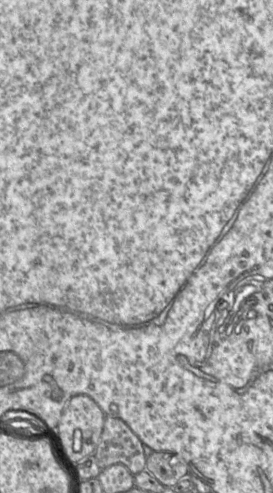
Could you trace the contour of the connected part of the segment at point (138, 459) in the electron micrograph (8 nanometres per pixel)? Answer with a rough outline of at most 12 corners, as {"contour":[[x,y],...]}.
{"contour":[[105,415],[94,451],[102,469],[146,470],[147,448],[120,418]]}

